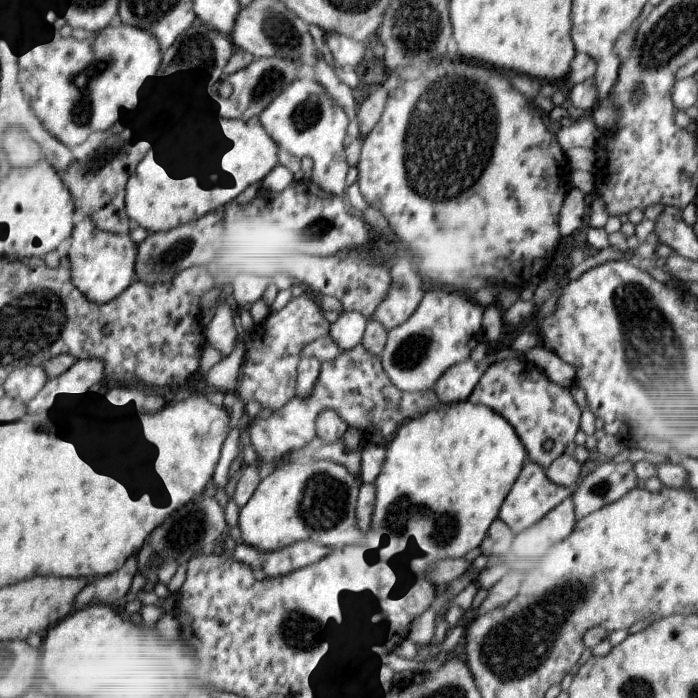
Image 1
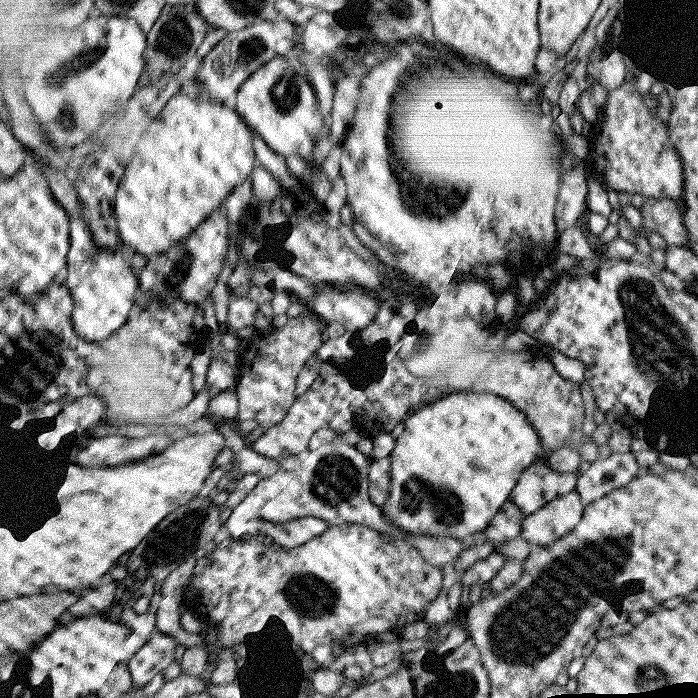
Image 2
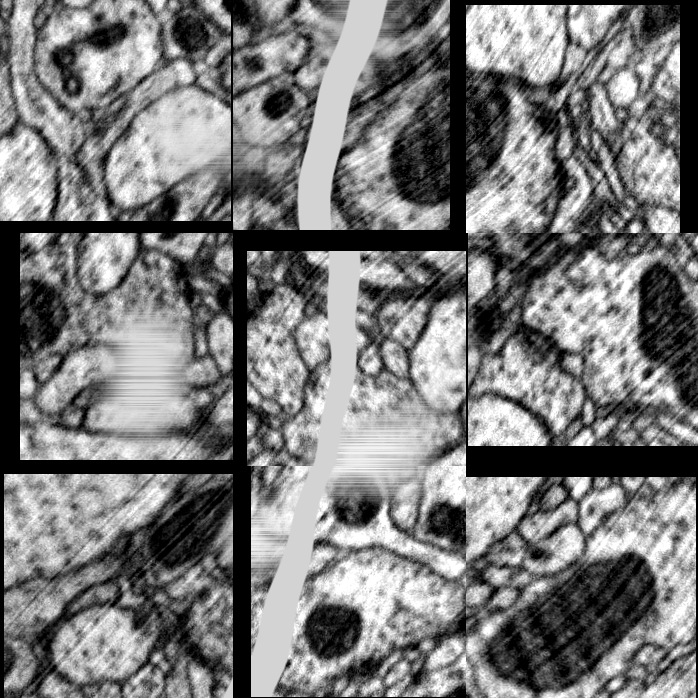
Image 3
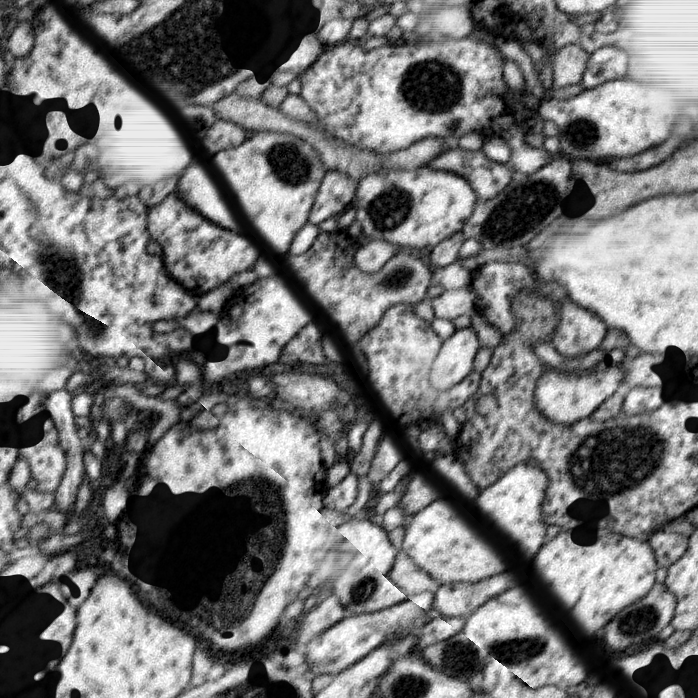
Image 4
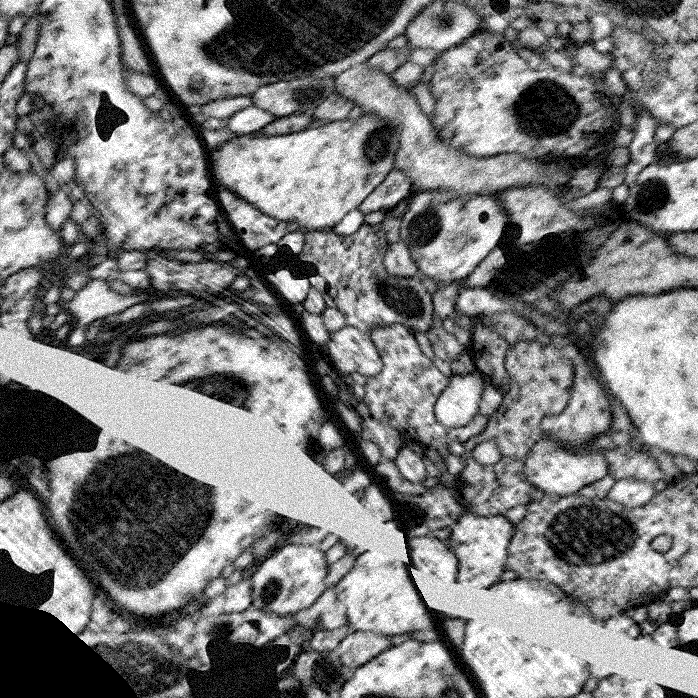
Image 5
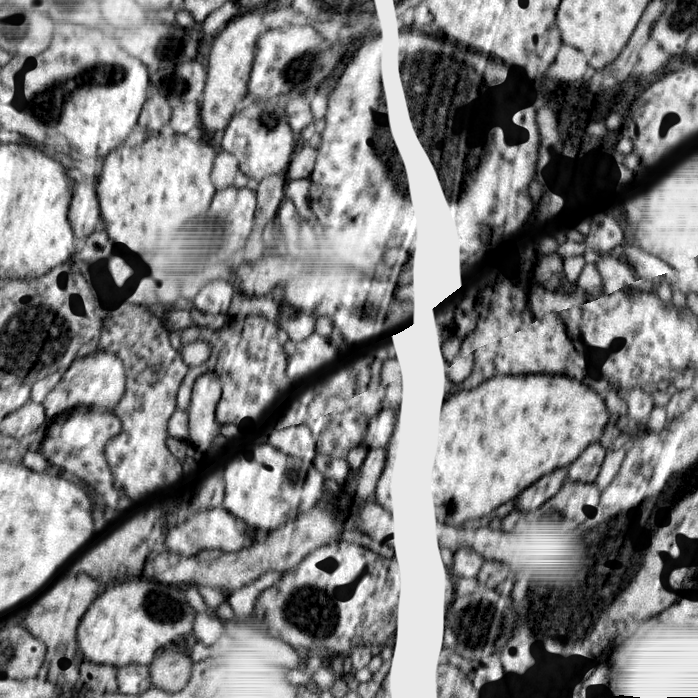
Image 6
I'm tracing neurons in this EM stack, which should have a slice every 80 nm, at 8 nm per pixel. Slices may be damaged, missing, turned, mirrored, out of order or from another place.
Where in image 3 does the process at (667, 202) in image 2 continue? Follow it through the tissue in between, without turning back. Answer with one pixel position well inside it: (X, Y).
(663, 225)

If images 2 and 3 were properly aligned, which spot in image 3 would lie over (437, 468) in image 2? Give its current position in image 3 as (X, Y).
(464, 493)

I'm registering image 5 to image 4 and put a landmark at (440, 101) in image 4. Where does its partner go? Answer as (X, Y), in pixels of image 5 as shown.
(547, 127)

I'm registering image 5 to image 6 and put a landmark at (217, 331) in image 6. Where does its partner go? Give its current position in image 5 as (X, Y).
(424, 445)

